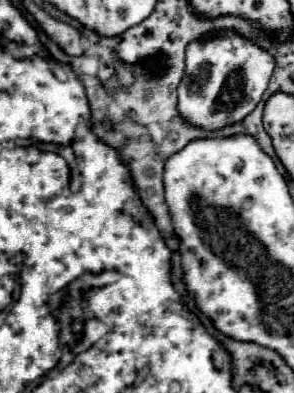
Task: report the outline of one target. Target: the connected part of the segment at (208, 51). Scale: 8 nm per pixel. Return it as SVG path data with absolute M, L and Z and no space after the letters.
M236 31L204 33L186 47L186 71L178 85L178 109L188 123L220 129L242 121L262 99L276 67L274 57Z

